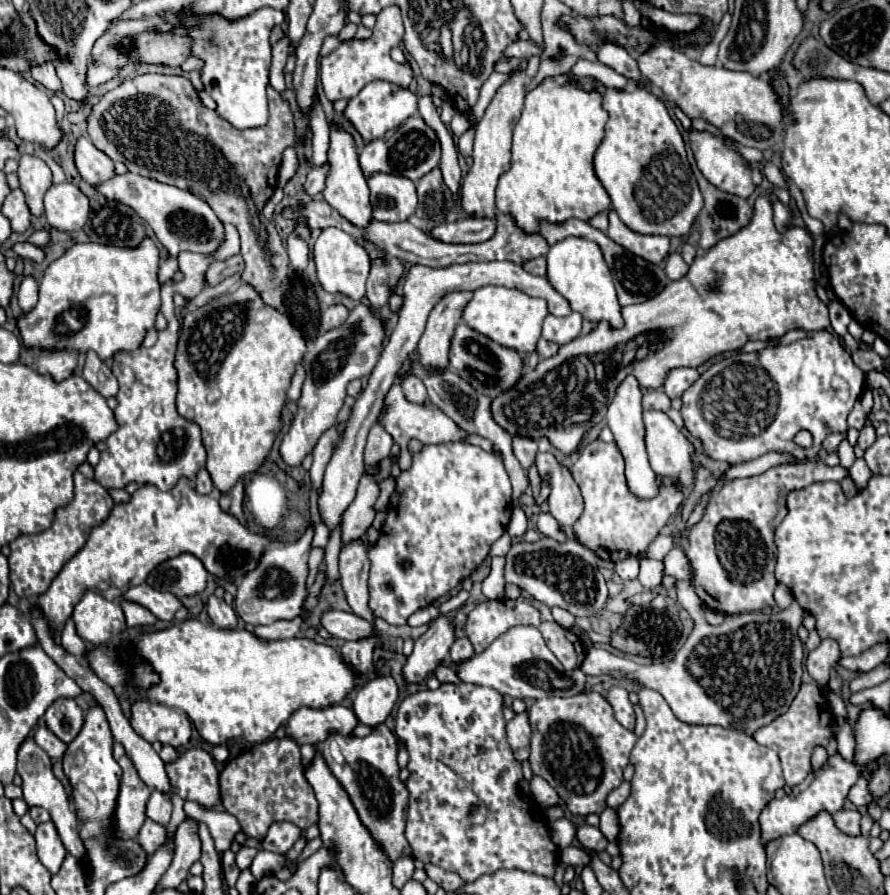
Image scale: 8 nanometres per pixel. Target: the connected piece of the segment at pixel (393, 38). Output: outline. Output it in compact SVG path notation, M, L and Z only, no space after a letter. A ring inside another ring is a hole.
M390 7L376 17L374 33L370 39L342 41L338 49L334 49L328 57L320 59L320 79L322 79L324 95L330 101L352 99L354 95L360 93L360 89L364 85L368 85L370 81L378 81L378 79L394 83L402 89L408 89L414 79L412 67L400 65L390 57L390 49L402 41L402 33L404 33L404 27L402 27L402 19L400 19L400 11L396 7Z

